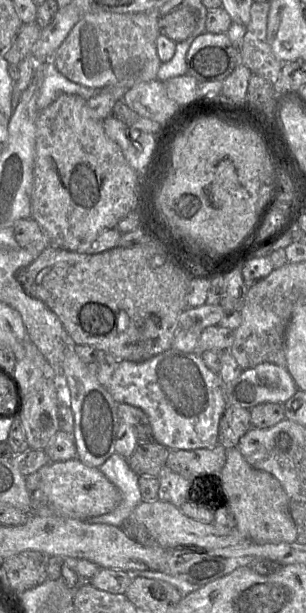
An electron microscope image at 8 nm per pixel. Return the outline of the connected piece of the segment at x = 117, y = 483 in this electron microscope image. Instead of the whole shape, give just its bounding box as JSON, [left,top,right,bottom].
[86,453,142,527]

